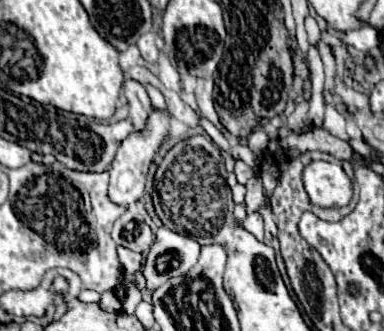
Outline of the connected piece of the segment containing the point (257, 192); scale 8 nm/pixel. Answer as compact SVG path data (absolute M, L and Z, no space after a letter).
M252 177L248 183L246 183L246 187L248 187L248 193L246 193L246 211L248 213L254 213L266 199L264 199L264 187L262 187L262 181L260 181L260 177Z

